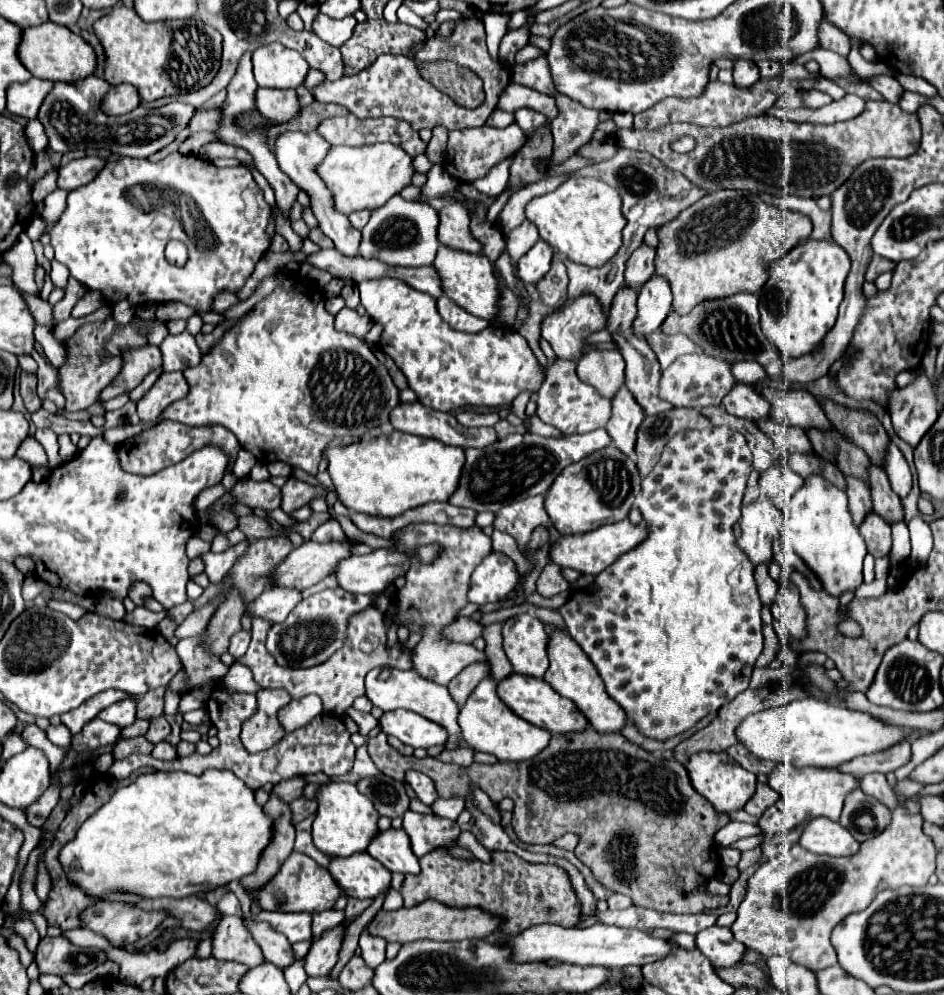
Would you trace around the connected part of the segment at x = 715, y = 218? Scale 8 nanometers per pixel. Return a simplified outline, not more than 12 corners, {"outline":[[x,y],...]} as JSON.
{"outline":[[718,190],[658,232],[678,314],[758,292],[812,232],[804,214]]}

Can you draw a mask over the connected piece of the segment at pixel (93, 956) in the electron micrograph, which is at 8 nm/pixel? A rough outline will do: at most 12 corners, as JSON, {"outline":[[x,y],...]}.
{"outline":[[66,936],[42,938],[40,974],[88,974],[106,960]]}

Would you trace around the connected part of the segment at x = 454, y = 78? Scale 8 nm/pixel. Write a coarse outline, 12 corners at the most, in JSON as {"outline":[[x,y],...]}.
{"outline":[[450,60],[420,74],[464,108],[484,102],[482,80]]}

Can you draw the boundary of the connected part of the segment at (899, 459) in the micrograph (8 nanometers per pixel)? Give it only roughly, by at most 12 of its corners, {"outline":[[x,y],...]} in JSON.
{"outline":[[888,442],[884,472],[894,492],[904,498],[912,486],[912,474],[904,454]]}

